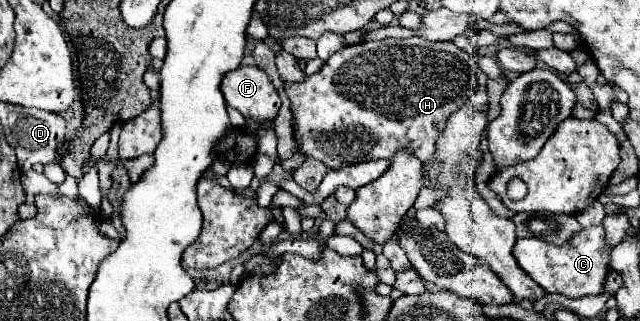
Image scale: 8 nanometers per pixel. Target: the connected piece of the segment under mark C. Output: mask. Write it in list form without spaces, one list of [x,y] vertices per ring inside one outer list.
[[[590,226],[566,240],[560,248],[540,238],[518,238],[514,246],[514,258],[518,266],[538,284],[544,292],[558,292],[568,298],[582,298],[590,294],[602,294],[604,282],[610,272],[612,246],[606,242],[604,226]]]

